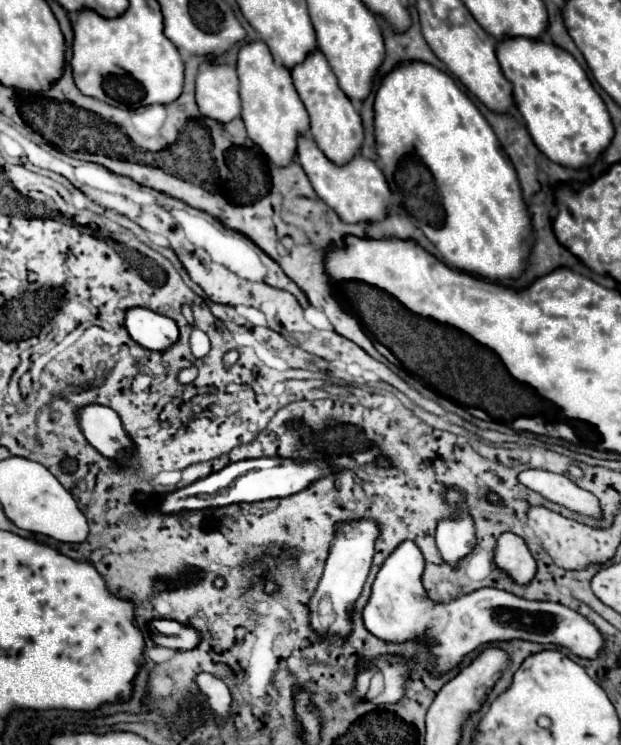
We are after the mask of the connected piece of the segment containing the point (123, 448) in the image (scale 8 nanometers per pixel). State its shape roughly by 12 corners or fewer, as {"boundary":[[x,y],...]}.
{"boundary":[[102,404],[82,406],[78,426],[106,458],[132,452],[118,414]]}

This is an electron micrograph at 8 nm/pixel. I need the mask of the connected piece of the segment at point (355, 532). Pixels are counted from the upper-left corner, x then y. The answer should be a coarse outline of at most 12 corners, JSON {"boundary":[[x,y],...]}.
{"boundary":[[380,524],[336,526],[310,622],[318,634],[350,634],[358,598],[368,578]]}

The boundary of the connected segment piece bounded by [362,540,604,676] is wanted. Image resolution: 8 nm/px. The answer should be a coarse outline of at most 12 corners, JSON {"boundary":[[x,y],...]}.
{"boundary":[[404,540],[362,618],[388,642],[426,636],[434,676],[498,640],[596,658],[592,622],[558,602],[480,588],[436,604]]}

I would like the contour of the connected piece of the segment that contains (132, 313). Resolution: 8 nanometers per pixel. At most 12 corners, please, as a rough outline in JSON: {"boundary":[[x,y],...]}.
{"boundary":[[140,306],[126,310],[130,338],[166,350],[178,338],[174,320]]}

